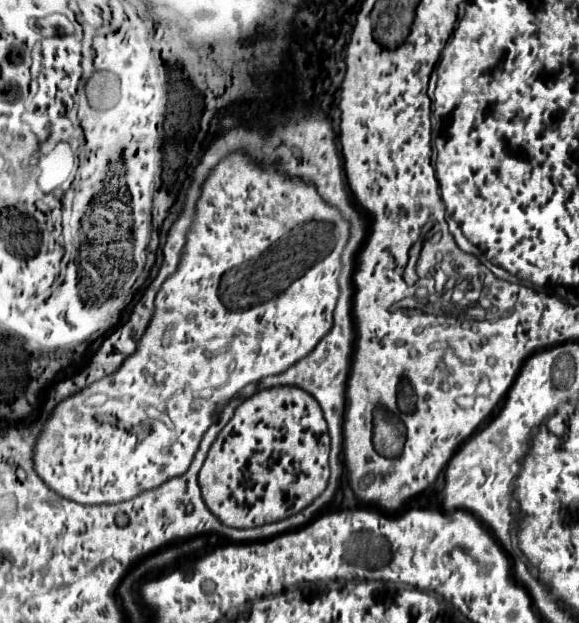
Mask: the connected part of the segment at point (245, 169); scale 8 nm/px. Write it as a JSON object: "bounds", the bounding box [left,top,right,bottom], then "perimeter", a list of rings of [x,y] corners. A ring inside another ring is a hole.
{"bounds":[35,153,349,505],"perimeter":[[[233,153],[233,155],[225,157],[211,171],[209,179],[203,185],[203,193],[199,197],[197,211],[195,211],[195,223],[187,235],[187,245],[181,253],[179,269],[175,271],[175,275],[171,275],[163,283],[161,291],[157,293],[155,315],[153,315],[153,319],[147,327],[147,333],[143,335],[135,355],[131,355],[131,359],[127,359],[123,363],[123,367],[119,367],[119,371],[115,371],[115,375],[109,375],[107,379],[99,379],[99,383],[93,383],[91,387],[85,387],[83,391],[79,391],[79,395],[59,403],[59,407],[47,419],[43,431],[37,439],[37,447],[35,447],[35,469],[37,469],[39,477],[61,497],[67,497],[81,505],[101,505],[101,503],[127,501],[147,489],[157,487],[159,483],[187,471],[203,433],[209,429],[209,425],[213,425],[219,419],[219,413],[223,411],[227,401],[239,389],[243,389],[247,383],[261,381],[263,377],[283,373],[297,359],[305,357],[315,347],[315,343],[319,343],[319,339],[331,329],[333,309],[335,309],[335,303],[339,297],[339,287],[337,287],[337,277],[341,271],[339,255],[347,243],[347,235],[349,235],[349,223],[345,219],[341,219],[341,215],[339,215],[339,211],[335,211],[335,207],[327,207],[327,203],[323,203],[323,199],[319,199],[319,193],[315,191],[315,187],[301,183],[297,179],[291,179],[291,177],[279,175],[269,167],[259,169],[243,153]]]}

